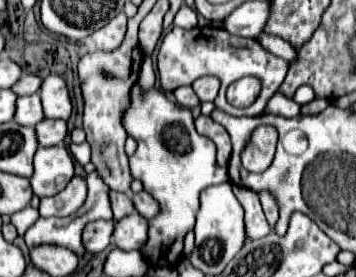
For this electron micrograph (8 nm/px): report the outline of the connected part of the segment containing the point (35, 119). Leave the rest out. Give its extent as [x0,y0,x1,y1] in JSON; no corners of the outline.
[16,94,44,126]

